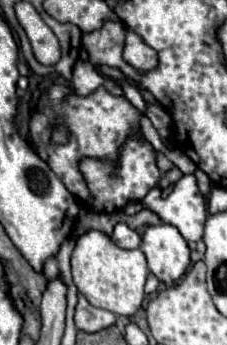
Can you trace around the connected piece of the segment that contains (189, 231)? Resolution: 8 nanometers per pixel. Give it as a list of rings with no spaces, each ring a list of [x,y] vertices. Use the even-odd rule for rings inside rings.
[[[183,174],[167,198],[163,199],[161,189],[155,187],[141,202],[144,207],[157,212],[163,222],[175,226],[187,242],[203,238],[207,210],[193,174]],[[158,200],[161,200],[159,204]]]

